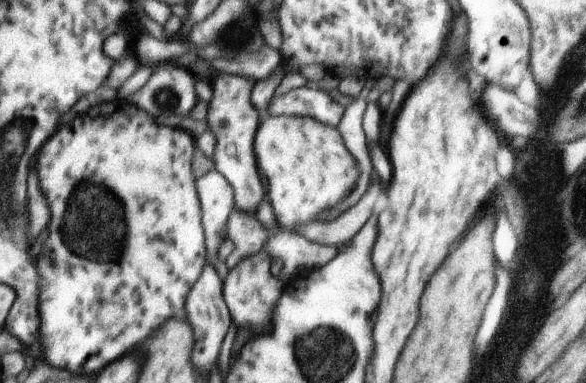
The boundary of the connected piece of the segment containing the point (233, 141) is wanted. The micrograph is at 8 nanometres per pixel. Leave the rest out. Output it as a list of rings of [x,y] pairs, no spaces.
[[[221,73],[215,81],[215,99],[211,101],[209,121],[219,135],[217,169],[229,179],[236,189],[236,204],[240,208],[258,213],[269,193],[263,183],[262,171],[255,147],[259,131],[259,108],[253,103],[253,89],[257,80],[243,75]]]

